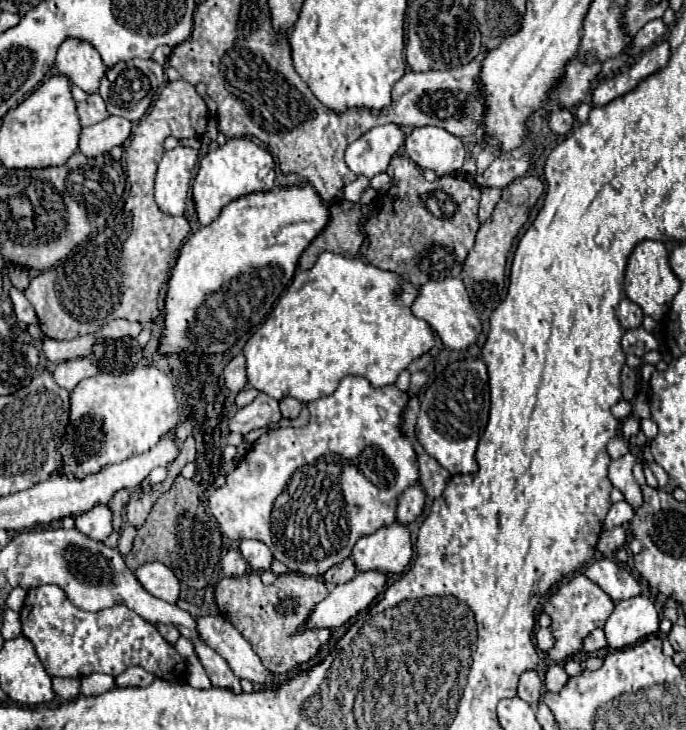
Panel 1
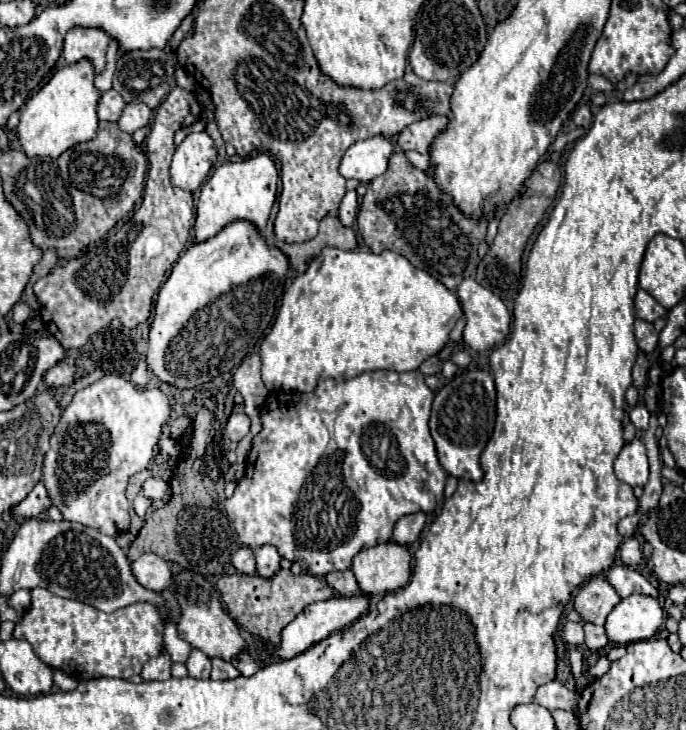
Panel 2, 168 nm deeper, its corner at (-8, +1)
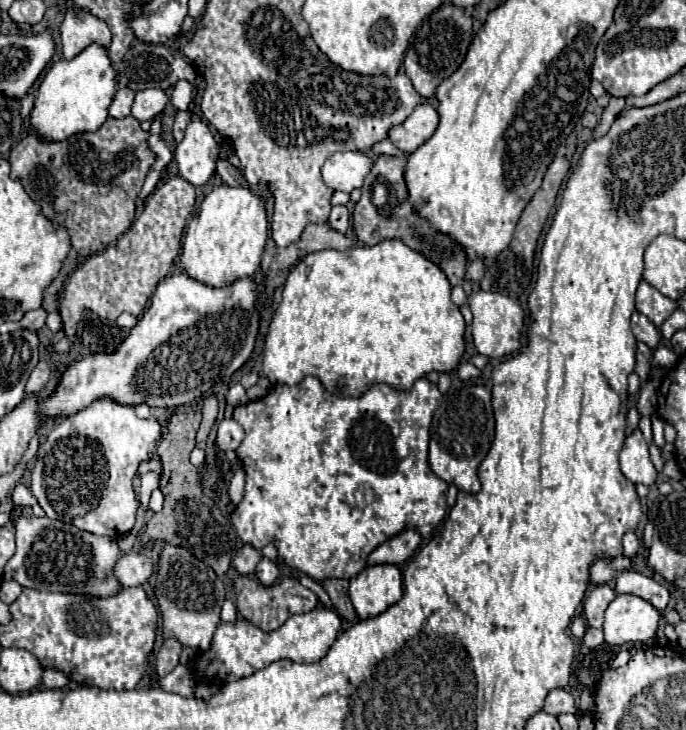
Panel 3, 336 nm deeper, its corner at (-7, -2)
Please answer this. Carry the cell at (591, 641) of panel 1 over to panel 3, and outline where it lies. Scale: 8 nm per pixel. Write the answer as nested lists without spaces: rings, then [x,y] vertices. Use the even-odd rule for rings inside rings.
[[[589,627],[589,629],[585,631],[583,643],[585,643],[589,649],[594,649],[597,645],[601,645],[601,643],[603,643],[603,629],[593,629],[593,627]]]

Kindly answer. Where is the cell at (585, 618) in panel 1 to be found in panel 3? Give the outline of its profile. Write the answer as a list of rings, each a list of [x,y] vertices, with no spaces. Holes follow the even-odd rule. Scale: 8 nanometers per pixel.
[[[595,585],[589,589],[583,603],[589,627],[597,627],[597,629],[603,627],[603,613],[613,599],[615,599],[615,591],[609,585]]]

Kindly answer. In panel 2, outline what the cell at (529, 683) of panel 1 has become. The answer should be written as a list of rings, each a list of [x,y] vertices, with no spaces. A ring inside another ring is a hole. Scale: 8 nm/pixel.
[[[552,680],[548,684],[542,684],[534,696],[534,702],[548,708],[548,710],[568,710],[574,712],[576,710],[576,702],[578,702],[578,694],[568,690],[564,684],[560,684],[558,680]]]

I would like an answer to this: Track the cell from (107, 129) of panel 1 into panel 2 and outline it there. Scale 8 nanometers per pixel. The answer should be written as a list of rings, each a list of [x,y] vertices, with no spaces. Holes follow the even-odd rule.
[[[128,104],[116,124],[122,132],[134,134],[138,128],[148,126],[150,114],[152,114],[152,110],[148,110],[148,106],[144,106],[144,104]]]

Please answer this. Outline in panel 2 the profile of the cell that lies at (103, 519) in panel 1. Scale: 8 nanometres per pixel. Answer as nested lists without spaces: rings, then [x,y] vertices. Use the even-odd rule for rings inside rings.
[[[108,374],[96,380],[94,384],[78,390],[52,434],[50,450],[44,458],[42,476],[42,482],[48,486],[52,502],[62,512],[64,520],[96,528],[98,532],[108,536],[118,536],[120,532],[126,532],[130,526],[128,500],[124,496],[128,480],[132,474],[148,468],[154,446],[158,444],[162,430],[170,420],[170,414],[170,398],[158,386],[138,388],[130,380],[124,380],[114,374]]]

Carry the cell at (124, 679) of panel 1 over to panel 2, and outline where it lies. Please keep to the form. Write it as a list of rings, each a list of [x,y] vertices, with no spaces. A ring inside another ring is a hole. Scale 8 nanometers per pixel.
[[[166,650],[158,658],[150,658],[142,668],[142,680],[168,680],[170,678],[170,656]]]

